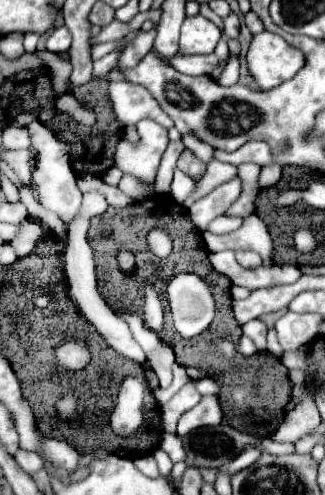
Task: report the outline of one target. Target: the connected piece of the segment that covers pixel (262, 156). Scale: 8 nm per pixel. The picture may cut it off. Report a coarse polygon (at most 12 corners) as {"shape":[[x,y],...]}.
{"shape":[[246,142],[232,154],[216,150],[220,162],[240,166],[273,162],[266,142]]}

